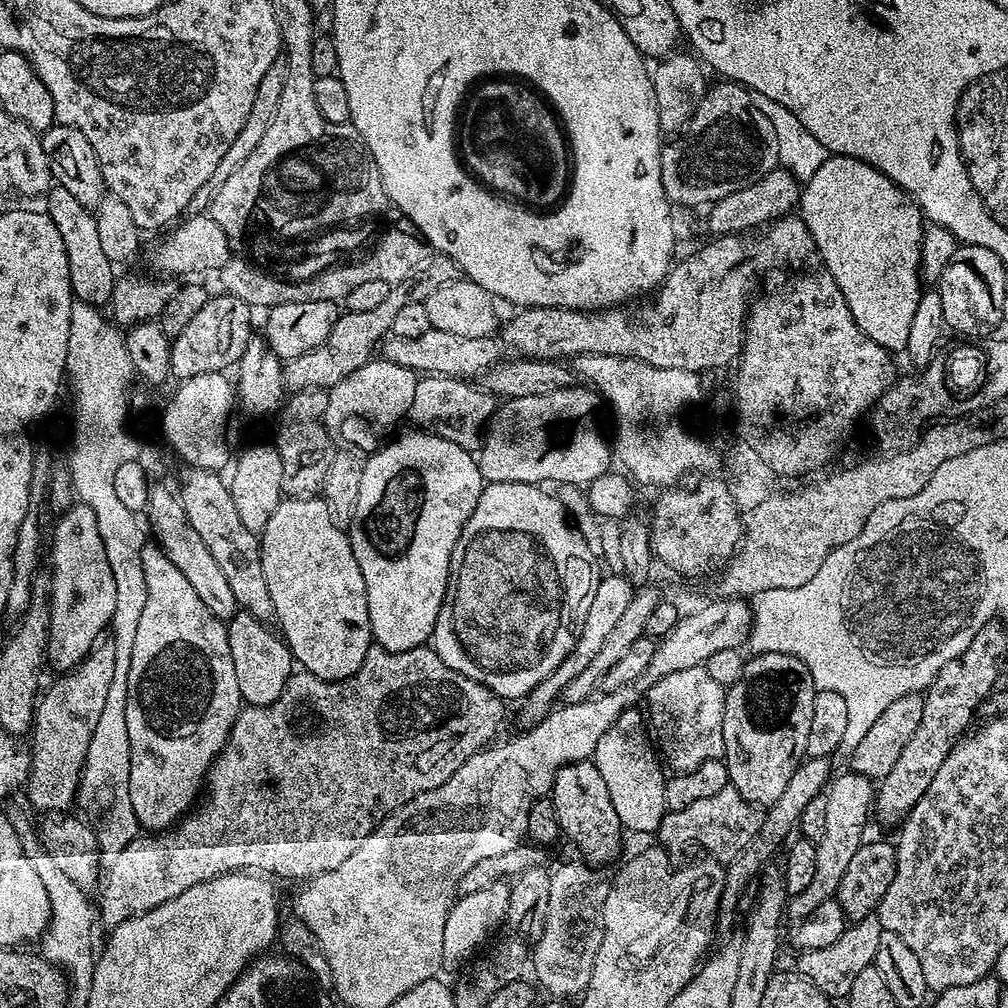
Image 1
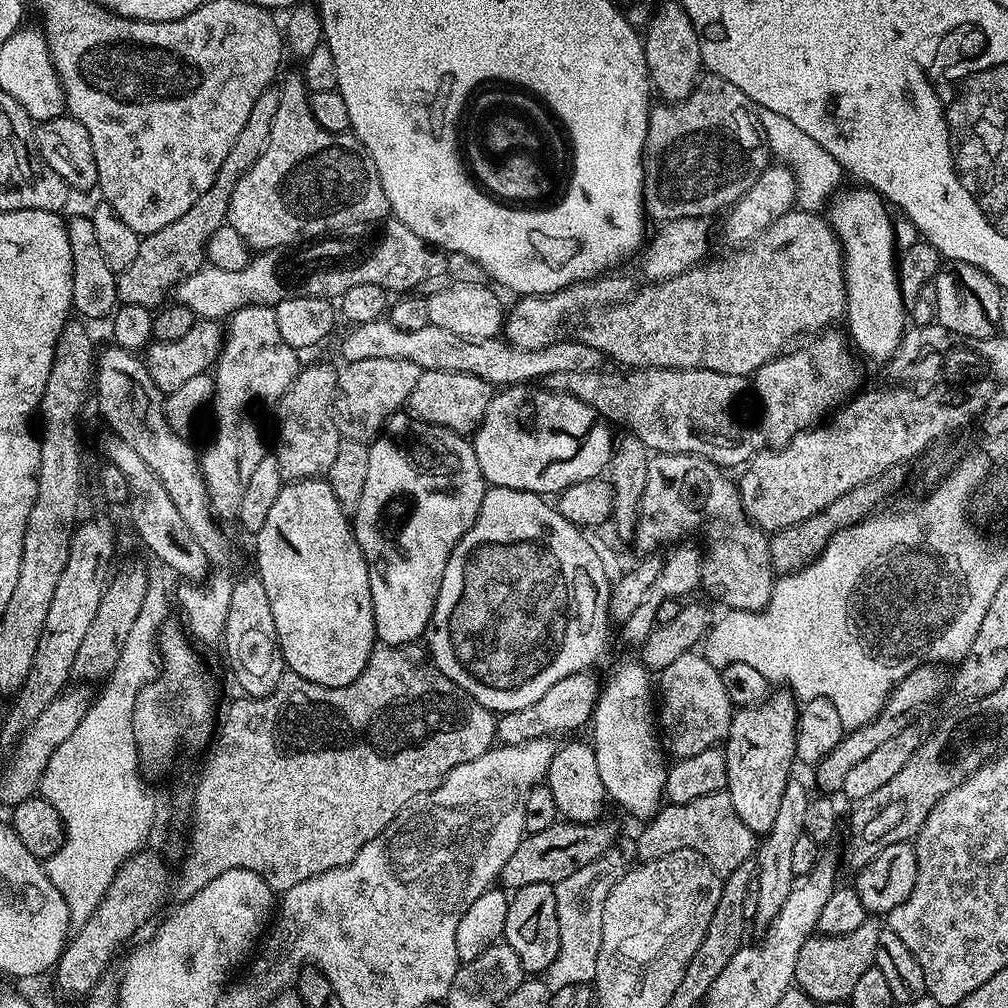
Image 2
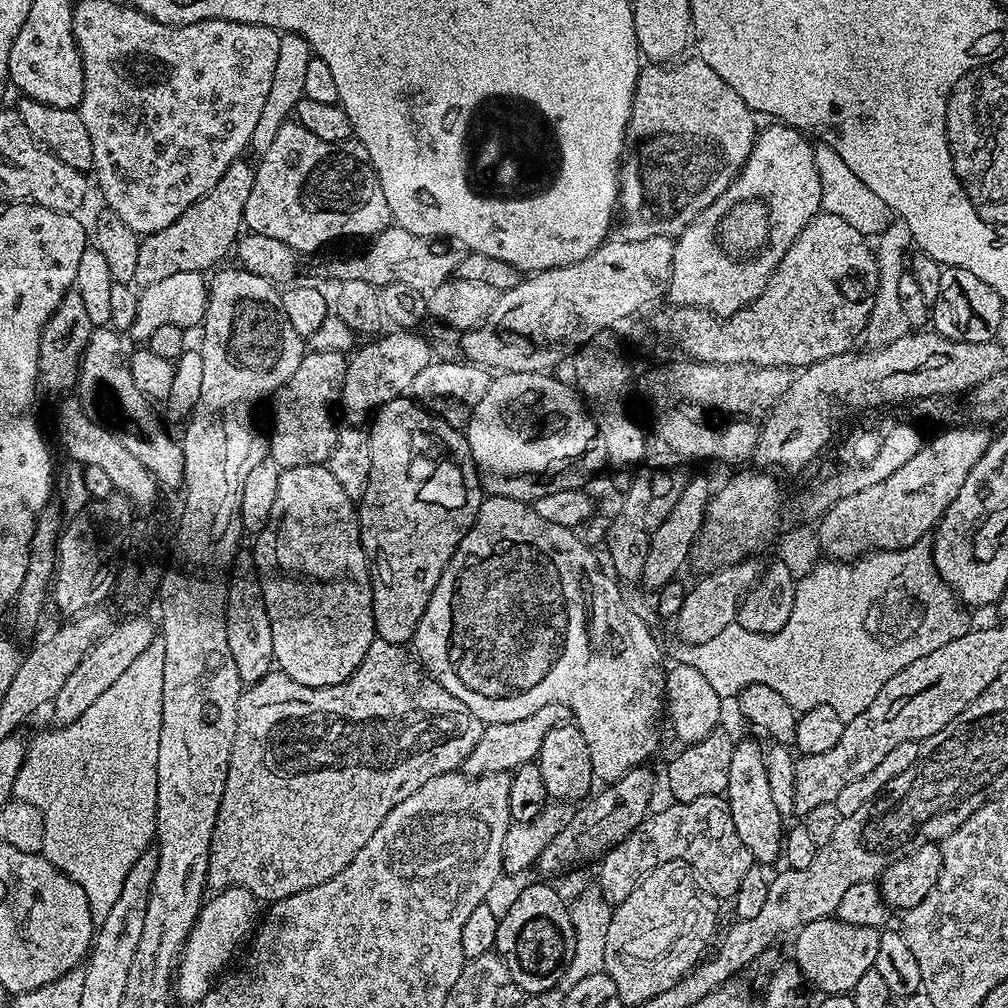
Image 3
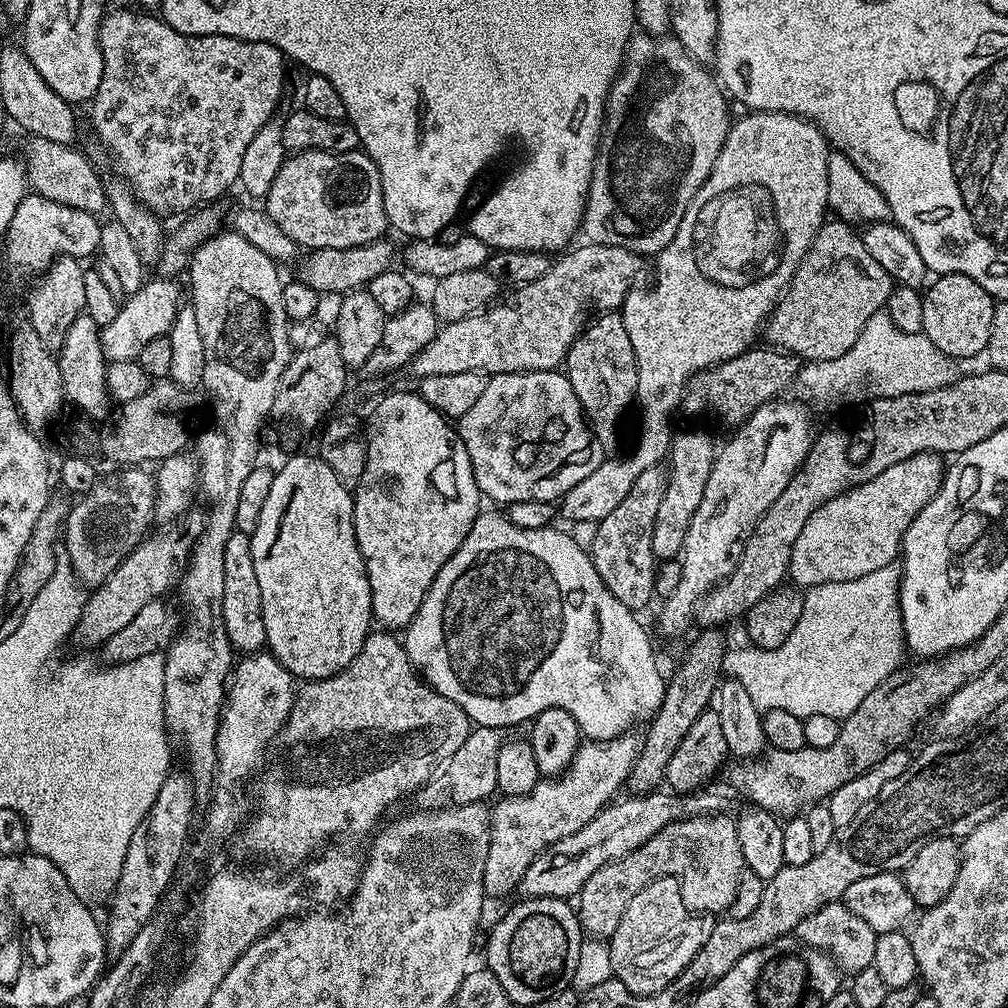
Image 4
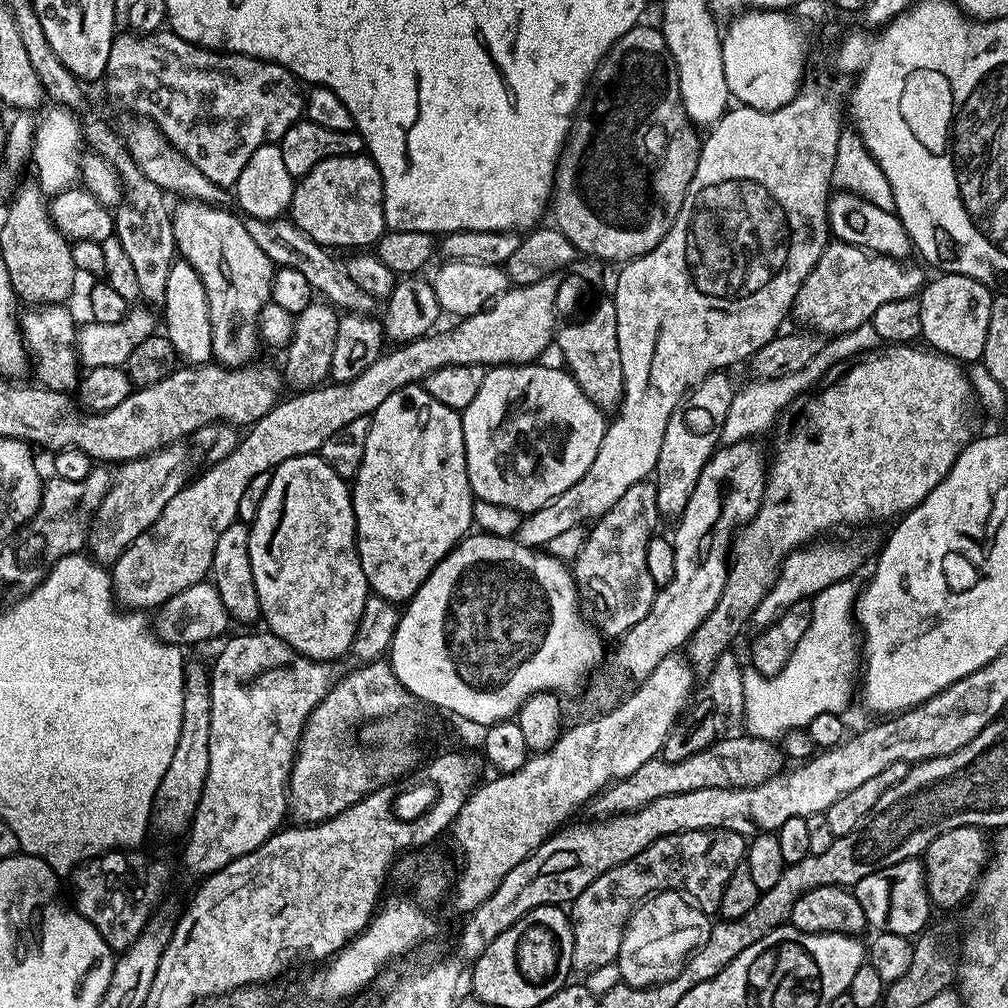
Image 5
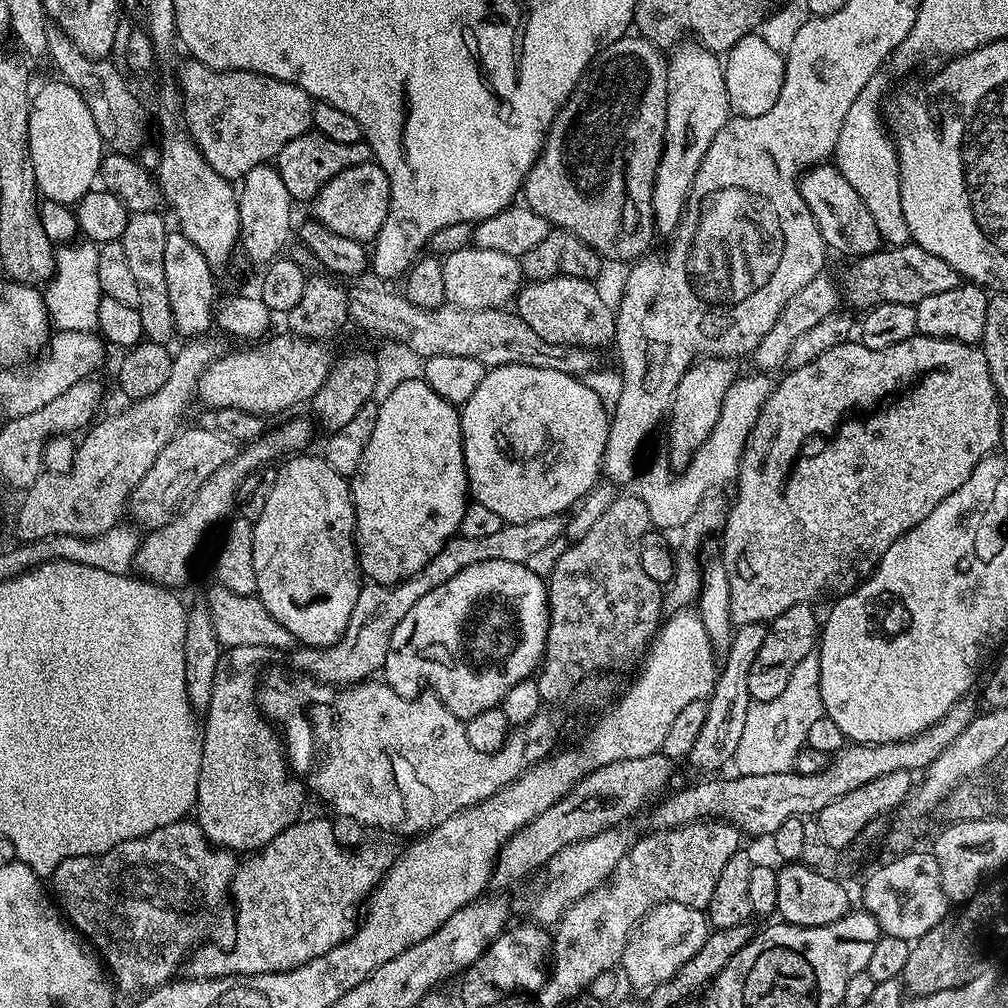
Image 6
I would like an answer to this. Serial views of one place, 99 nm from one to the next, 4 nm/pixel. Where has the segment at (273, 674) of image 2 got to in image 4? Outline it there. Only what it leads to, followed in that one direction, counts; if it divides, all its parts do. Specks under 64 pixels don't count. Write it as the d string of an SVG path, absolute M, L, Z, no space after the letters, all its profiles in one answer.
M234 531L226 538L226 554L222 554L224 568L224 593L222 594L222 618L226 622L226 634L233 649L240 654L261 651L267 645L266 626L262 622L262 590L254 571L252 537L247 532Z

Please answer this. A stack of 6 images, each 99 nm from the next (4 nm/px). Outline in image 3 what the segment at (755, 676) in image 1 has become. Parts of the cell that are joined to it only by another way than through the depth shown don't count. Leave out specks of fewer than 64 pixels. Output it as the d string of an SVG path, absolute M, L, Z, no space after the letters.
M742 738L736 740L734 758L730 762L730 782L726 799L730 806L730 814L734 814L734 827L738 830L738 838L742 838L746 850L750 850L753 861L760 866L772 866L775 860L779 861L782 856L786 820L785 817L778 814L778 810L774 806L774 797L770 794L770 778L766 778L764 748L758 741L742 740Z

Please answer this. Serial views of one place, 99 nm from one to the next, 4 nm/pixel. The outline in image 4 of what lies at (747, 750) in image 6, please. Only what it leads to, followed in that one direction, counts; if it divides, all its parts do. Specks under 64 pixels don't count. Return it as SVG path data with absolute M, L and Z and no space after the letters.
M895 563L886 565L874 574L854 578L850 582L815 584L803 593L802 618L794 626L794 634L777 648L736 648L725 651L724 668L729 677L738 679L754 698L754 706L770 710L790 710L798 717L810 714L830 714L844 721L883 680L888 679L905 663L904 627L900 621L900 578L902 572Z

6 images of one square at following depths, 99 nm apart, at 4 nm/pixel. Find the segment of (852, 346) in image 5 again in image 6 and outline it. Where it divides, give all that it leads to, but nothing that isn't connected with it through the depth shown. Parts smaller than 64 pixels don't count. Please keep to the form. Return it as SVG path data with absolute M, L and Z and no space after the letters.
M741 375L732 383L730 390L726 390L718 422L710 436L696 449L687 468L675 472L670 464L661 461L637 475L632 486L634 494L646 503L652 523L657 529L683 529L686 522L690 522L694 510L698 510L701 501L715 489L712 488L715 484L720 484L723 480L735 481L736 473L740 471L744 447L750 438L750 430L774 387L773 377L768 377L771 375L756 375L760 376Z

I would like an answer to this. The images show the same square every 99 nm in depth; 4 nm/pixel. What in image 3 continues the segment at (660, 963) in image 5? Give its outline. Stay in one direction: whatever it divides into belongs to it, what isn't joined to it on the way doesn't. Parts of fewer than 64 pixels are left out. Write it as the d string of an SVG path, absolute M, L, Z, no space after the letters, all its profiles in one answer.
M681 860L666 862L647 873L630 896L612 908L610 930L606 930L604 971L614 982L614 986L618 986L618 994L629 1006L639 1006L654 998L654 994L670 990L670 986L678 983L705 955L704 947L716 928L716 912L708 905L709 897L700 896L701 889L698 884L696 889L695 883L697 884L694 873L688 865Z

